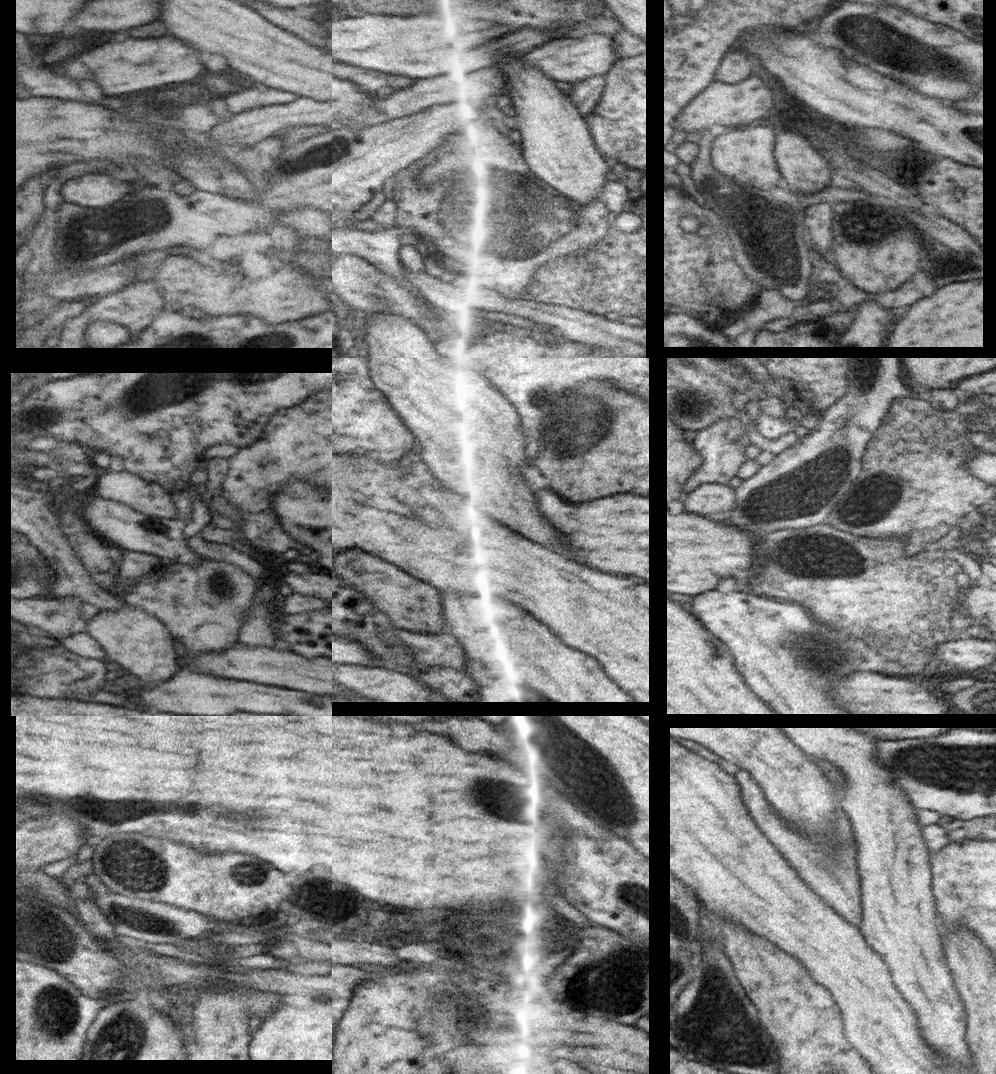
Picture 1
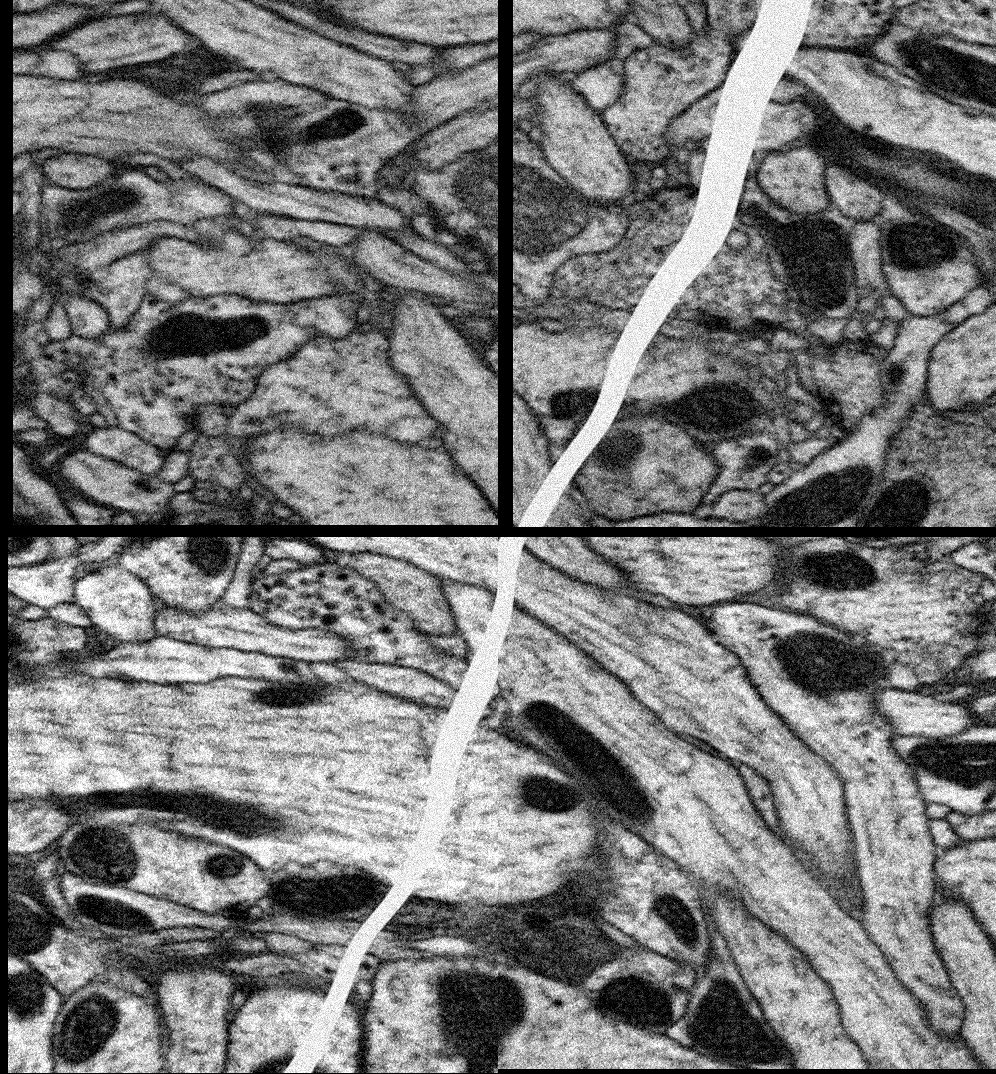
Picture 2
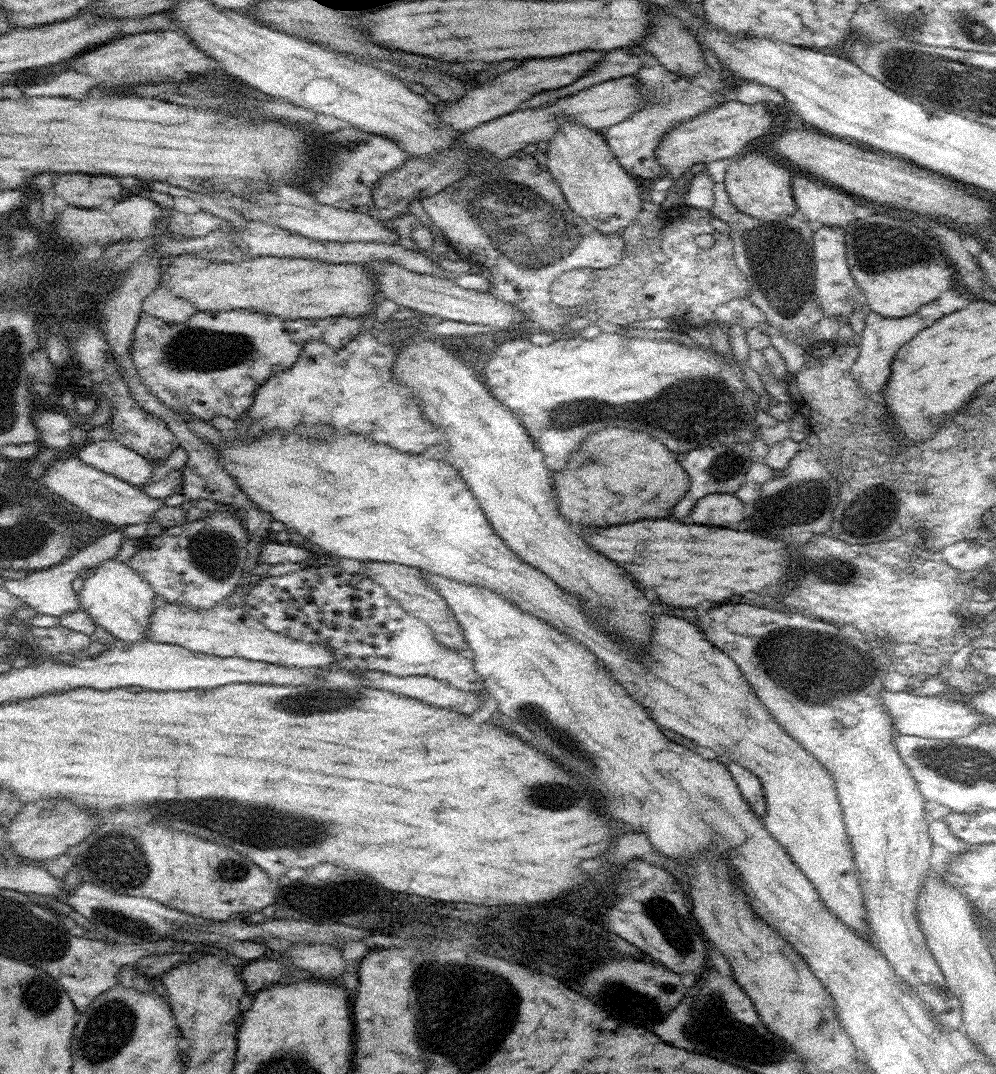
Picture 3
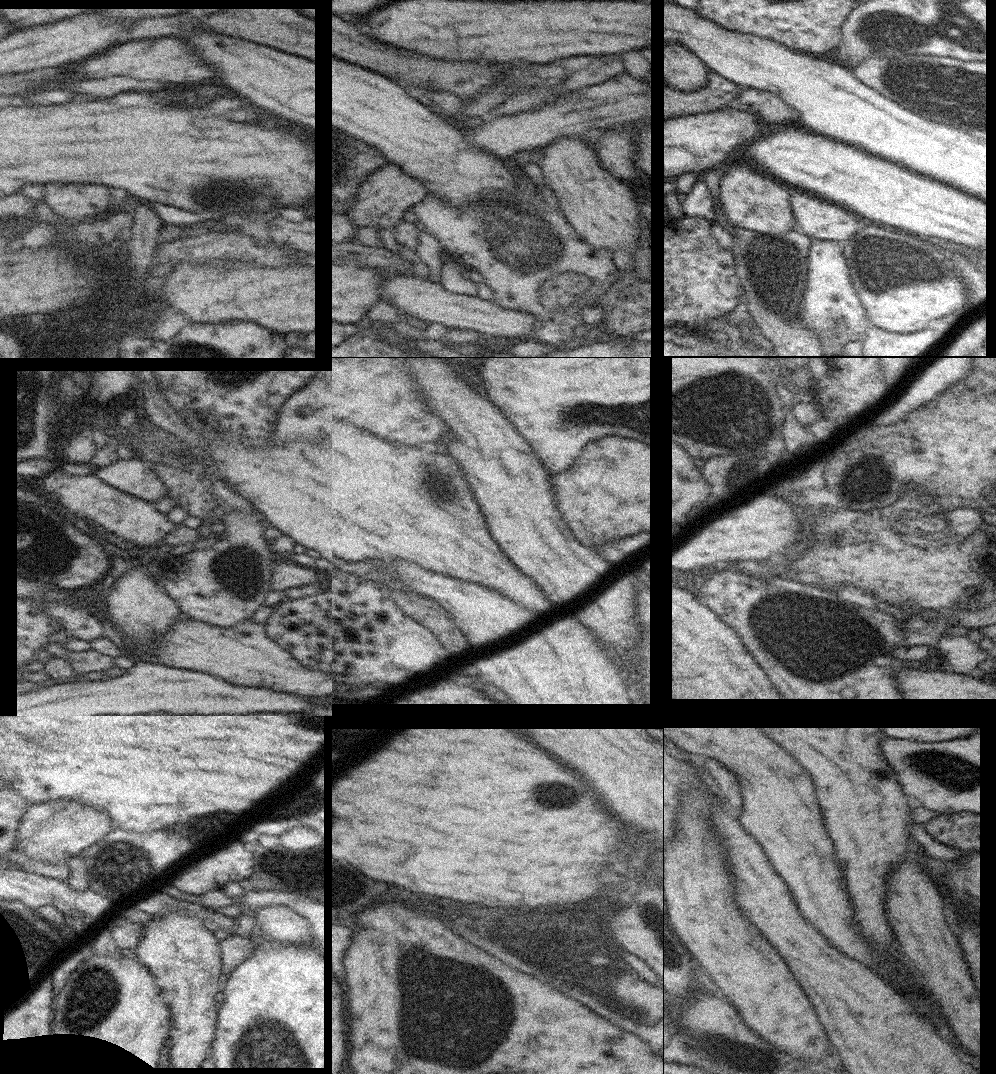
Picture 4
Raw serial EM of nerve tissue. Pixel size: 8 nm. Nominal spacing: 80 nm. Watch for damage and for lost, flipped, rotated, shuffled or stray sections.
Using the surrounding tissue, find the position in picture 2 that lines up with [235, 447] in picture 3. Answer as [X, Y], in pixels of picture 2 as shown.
[238, 431]

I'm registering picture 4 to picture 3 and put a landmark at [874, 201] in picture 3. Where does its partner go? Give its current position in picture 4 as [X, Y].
[873, 213]

